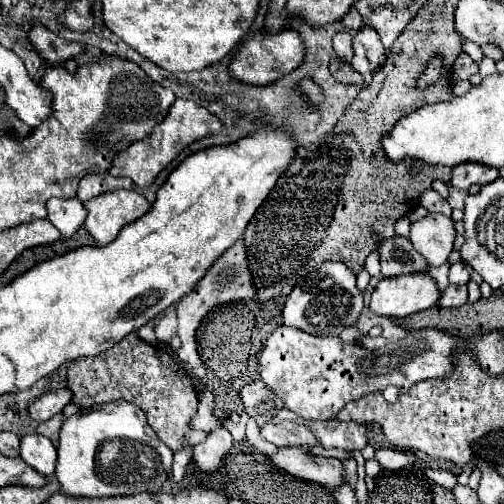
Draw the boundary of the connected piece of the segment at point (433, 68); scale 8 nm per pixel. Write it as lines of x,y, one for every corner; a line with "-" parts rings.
434,57
430,63
428,63
428,67
426,67
426,71
422,73
422,77
418,79
418,87
420,89
426,89
430,83
436,83
438,79
440,79
440,75
442,75
442,61
438,59
438,57

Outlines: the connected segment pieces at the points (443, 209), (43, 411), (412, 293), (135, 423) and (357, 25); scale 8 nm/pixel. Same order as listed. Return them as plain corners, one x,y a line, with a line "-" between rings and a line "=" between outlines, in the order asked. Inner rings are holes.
428,189
422,197
420,197
420,205
430,211
430,213
442,213
442,215
448,215
450,217
450,205
446,199
442,199
434,189
=
58,389
42,395
34,403
30,403
30,415
36,421
48,421
50,417
62,413
62,409
72,401
70,389
=
400,275
384,277
372,291
370,311
380,317
408,317
412,313
424,311
438,303
438,291
430,277
426,275
=
128,401
106,403
92,409
90,413
82,413
82,415
72,415
72,417
68,417
68,419
62,423
60,441
58,441
58,447
56,447
56,449
58,449
56,477
58,477
58,481
62,483
62,491
64,491
66,495
72,495
72,497
116,497
116,495
134,495
134,493
142,493
142,491
154,493
154,491
162,489
162,485
168,481
168,471
172,469
172,451
170,451
170,447
166,447
166,445
152,433
152,429
146,425
144,413
142,413
134,403
128,403
=
354,7
342,17
342,23
346,25
346,29
354,29
354,31
362,29
362,19
360,19
360,15
358,15
358,11

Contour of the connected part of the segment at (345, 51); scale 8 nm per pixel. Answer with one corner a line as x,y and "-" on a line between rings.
340,31
334,35
334,51
344,63
350,61
350,55
354,55
354,51
352,51
352,35
348,31

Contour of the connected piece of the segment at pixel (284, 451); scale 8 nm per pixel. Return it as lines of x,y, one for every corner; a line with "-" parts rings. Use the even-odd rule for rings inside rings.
278,447
276,453
270,455
270,461
294,477
320,483
328,489
334,489
346,481
338,459
312,455
300,447

